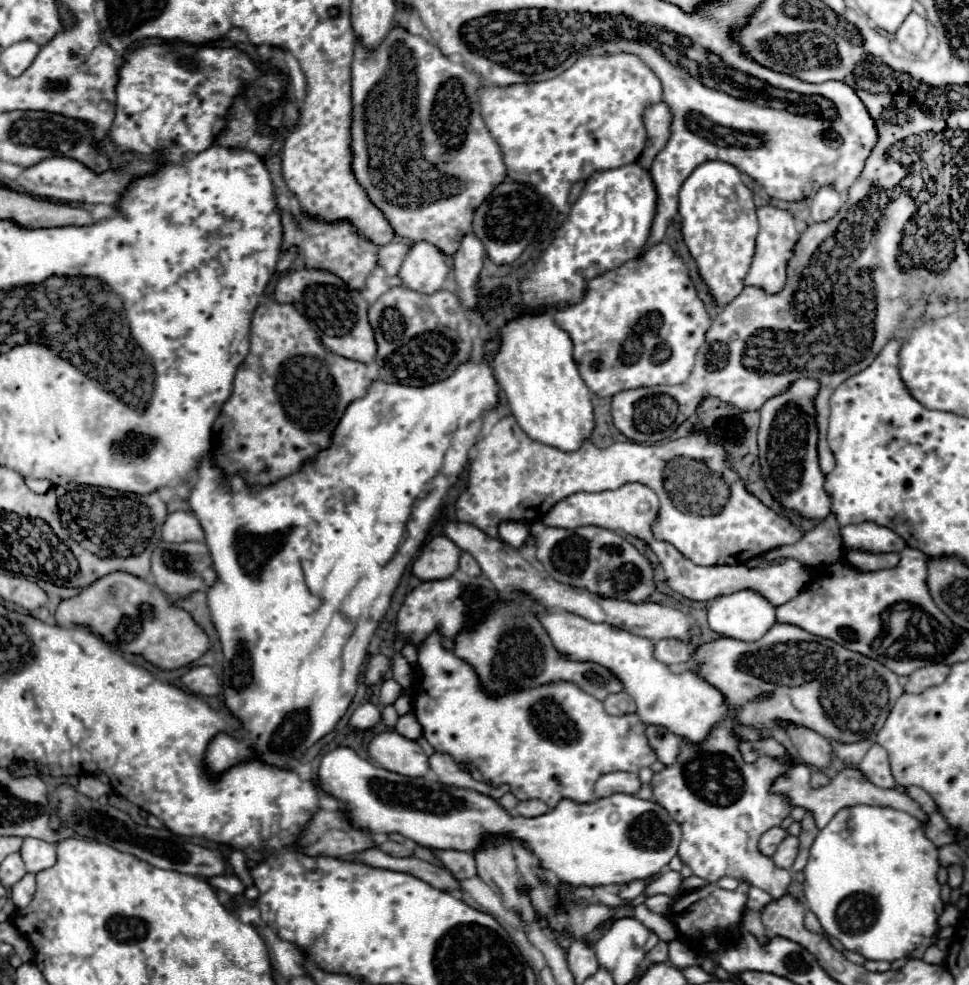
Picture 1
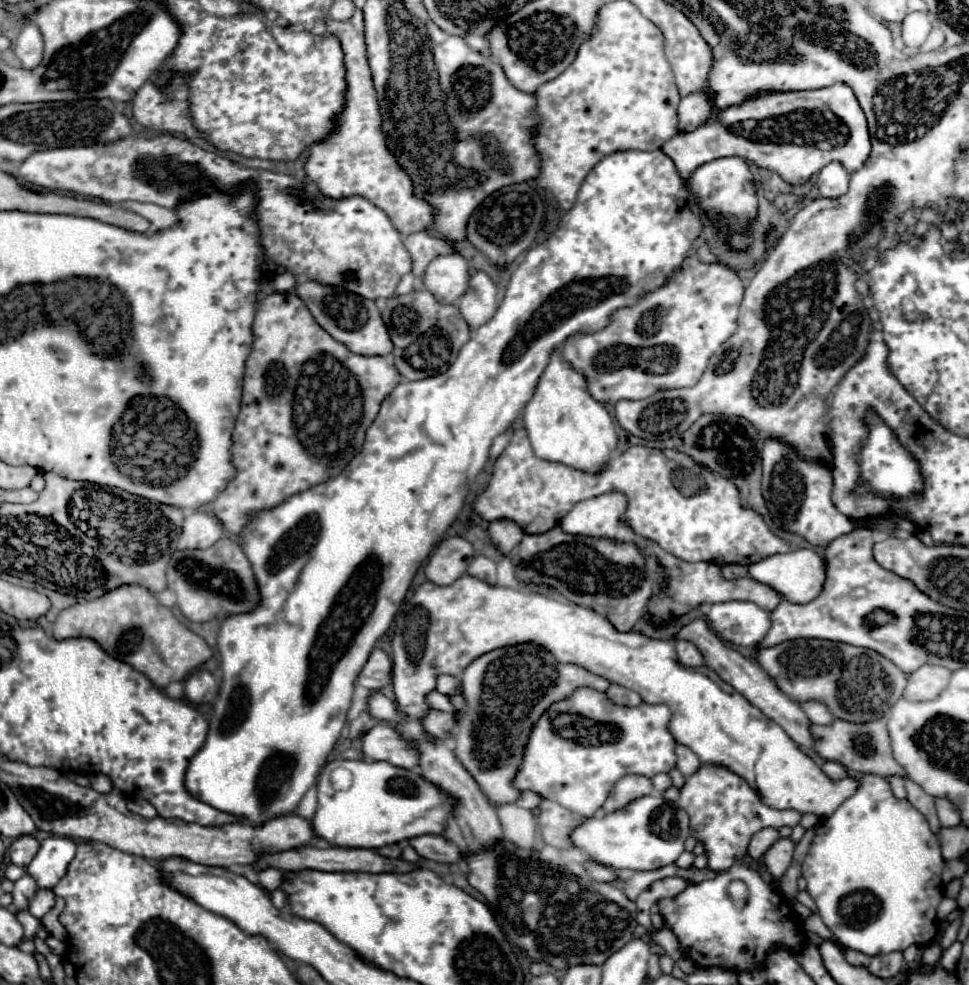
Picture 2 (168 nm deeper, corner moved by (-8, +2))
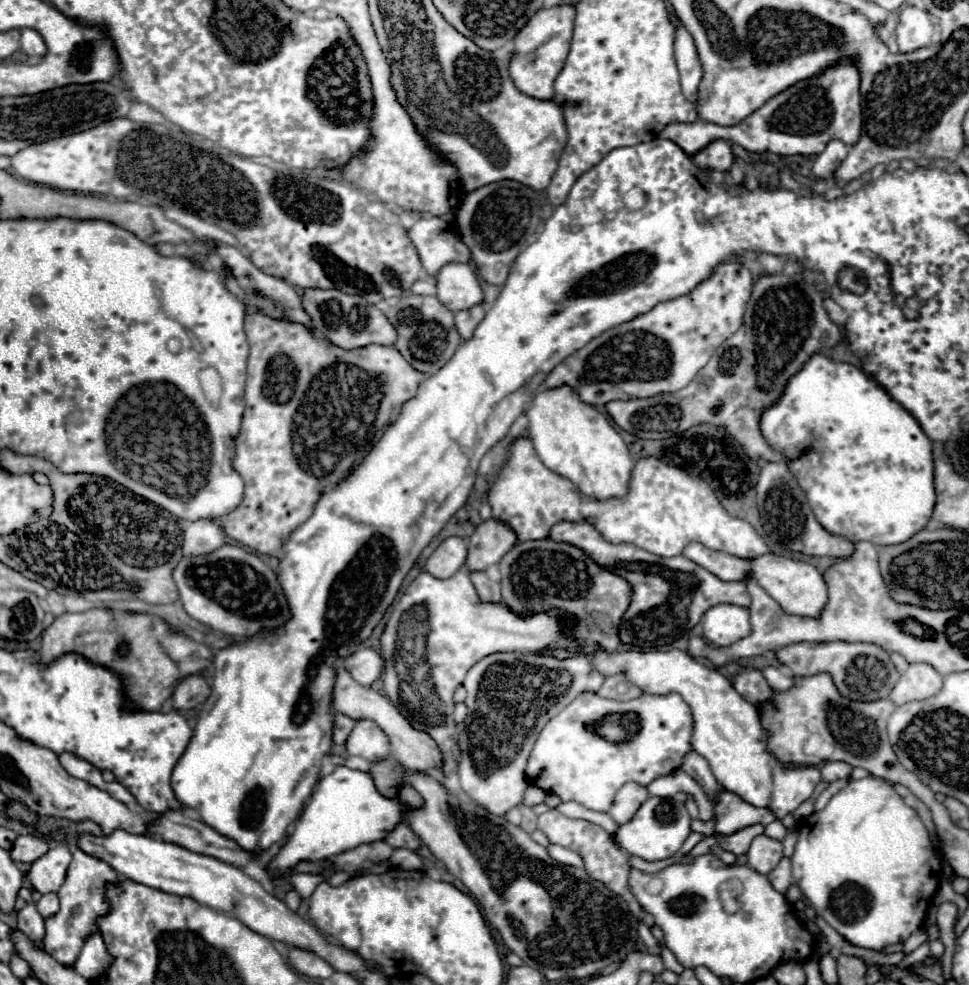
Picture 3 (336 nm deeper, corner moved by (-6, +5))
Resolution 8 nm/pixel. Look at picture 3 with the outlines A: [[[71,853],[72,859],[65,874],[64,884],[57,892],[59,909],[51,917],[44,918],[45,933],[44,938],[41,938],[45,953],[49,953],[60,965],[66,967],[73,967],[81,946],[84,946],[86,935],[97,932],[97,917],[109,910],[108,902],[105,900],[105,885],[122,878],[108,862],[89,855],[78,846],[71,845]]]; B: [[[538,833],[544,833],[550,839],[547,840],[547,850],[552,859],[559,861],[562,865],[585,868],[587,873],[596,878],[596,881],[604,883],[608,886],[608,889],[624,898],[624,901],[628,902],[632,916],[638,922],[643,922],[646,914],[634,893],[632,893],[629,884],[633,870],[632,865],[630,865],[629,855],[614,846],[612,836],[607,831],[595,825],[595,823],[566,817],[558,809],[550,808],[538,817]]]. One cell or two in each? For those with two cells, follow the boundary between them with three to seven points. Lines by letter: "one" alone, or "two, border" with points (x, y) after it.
A: one
B: two, border (548, 844), (555, 843), (570, 848), (581, 857), (585, 867)

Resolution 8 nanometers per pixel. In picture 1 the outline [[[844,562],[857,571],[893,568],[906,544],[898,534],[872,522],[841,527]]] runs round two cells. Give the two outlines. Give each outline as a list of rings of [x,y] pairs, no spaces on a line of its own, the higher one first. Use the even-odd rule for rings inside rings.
[[[872,522],[848,524],[841,527],[845,549],[867,552],[870,554],[901,553],[906,544],[898,534]]]
[[[845,549],[844,562],[857,571],[876,571],[893,568],[899,562],[899,553],[870,554],[867,552]]]

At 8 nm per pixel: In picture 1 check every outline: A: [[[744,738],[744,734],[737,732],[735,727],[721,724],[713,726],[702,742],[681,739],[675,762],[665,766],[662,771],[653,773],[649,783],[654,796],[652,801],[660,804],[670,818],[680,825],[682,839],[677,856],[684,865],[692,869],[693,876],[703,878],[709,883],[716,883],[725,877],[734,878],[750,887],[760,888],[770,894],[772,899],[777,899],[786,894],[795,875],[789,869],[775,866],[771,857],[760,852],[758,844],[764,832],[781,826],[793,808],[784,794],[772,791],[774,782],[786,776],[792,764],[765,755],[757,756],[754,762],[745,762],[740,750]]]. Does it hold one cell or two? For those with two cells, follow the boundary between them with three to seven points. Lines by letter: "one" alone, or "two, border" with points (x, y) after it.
A: one

